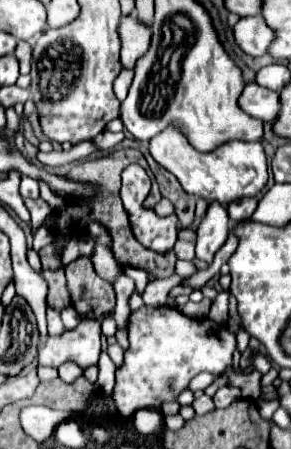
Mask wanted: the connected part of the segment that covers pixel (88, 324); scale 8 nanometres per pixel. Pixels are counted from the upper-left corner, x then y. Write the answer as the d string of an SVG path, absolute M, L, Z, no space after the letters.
M83 318L77 328L65 330L63 336L49 336L47 344L39 350L39 364L59 368L71 360L83 370L97 364L101 352L101 322Z

